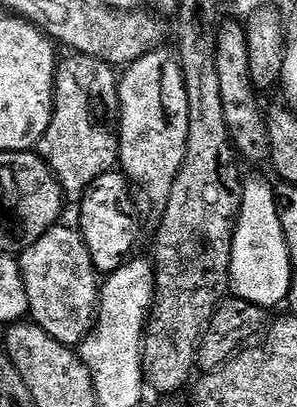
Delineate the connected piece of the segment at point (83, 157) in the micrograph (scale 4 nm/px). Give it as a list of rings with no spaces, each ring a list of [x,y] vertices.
[[[68,54],[68,59],[58,64],[55,77],[55,112],[51,118],[49,129],[45,133],[41,144],[41,154],[51,166],[51,172],[62,185],[68,196],[82,196],[97,177],[107,171],[116,170],[119,161],[119,125],[121,122],[121,108],[119,105],[120,76],[111,64],[101,61],[97,57]]]

